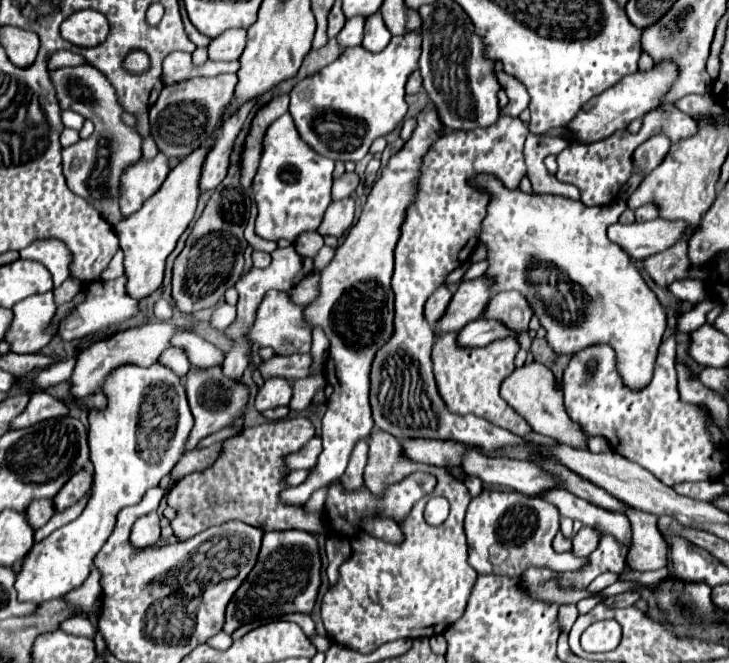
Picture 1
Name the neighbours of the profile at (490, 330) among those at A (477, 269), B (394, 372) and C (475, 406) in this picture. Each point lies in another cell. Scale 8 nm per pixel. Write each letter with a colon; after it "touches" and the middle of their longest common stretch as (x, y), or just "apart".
A: apart
B: apart
C: touches (483, 345)

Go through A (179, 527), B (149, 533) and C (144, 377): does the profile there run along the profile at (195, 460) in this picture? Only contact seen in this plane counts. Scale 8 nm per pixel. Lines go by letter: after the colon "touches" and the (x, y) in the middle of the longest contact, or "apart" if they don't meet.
A: touches (204, 468)
B: apart
C: touches (176, 462)

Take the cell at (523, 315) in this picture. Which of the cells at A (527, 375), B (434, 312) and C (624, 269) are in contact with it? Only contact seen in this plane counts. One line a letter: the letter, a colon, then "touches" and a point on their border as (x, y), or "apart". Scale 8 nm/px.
A: apart
B: apart
C: touches (519, 294)

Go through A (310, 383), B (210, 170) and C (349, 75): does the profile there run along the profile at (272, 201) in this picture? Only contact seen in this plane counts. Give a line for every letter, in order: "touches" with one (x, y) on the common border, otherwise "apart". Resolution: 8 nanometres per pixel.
A: apart
B: apart
C: touches (306, 142)

